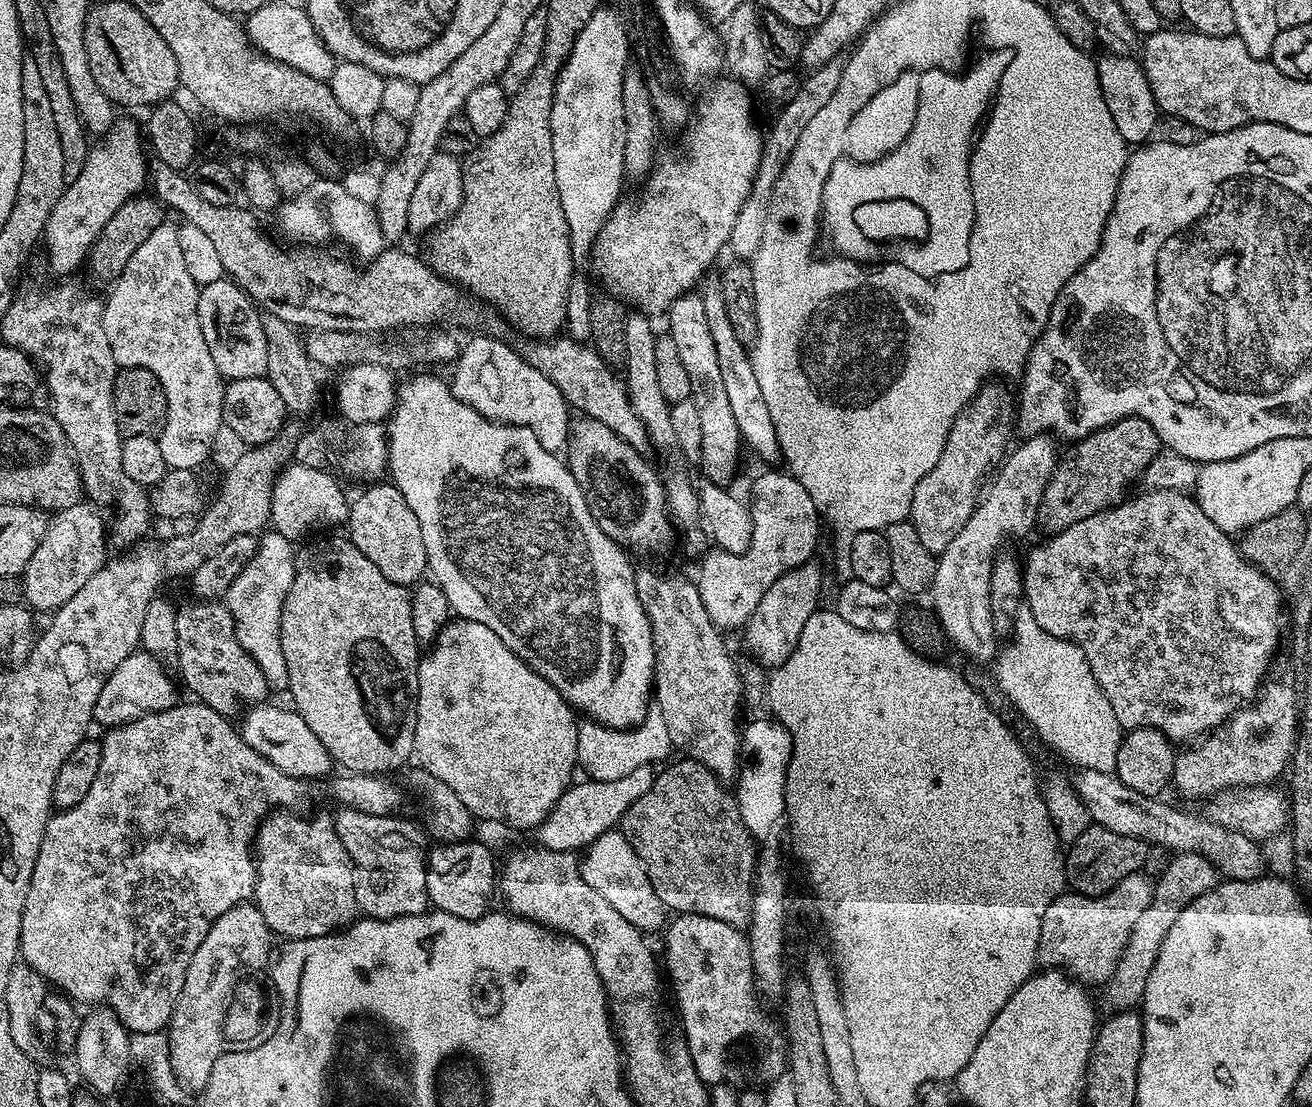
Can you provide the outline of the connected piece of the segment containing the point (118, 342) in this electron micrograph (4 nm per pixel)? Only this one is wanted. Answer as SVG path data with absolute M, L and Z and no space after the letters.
M172 222L158 226L130 254L111 288L112 293L104 300L102 326L106 326L117 365L150 370L166 390L166 426L158 437L162 458L169 468L200 470L212 452L216 435L222 432L226 381L210 358L206 338L202 338L202 322L198 320L201 285L188 269L180 232Z

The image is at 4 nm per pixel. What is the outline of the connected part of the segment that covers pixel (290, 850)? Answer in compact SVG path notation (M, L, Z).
M276 810L264 817L264 821L256 829L254 841L254 855L256 857L256 890L254 893L254 903L262 910L262 916L266 918L266 926L277 937L285 936L285 941L297 942L309 940L315 936L330 936L334 932L341 931L348 927L357 919L358 909L356 906L356 878L357 873L352 867L350 854L346 854L346 846L342 846L342 838L338 838L336 833L336 822L331 815L316 816L313 820L307 820L304 816L296 816L292 810Z

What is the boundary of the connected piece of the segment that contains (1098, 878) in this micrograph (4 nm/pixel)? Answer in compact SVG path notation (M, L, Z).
M1089 826L1066 852L1064 875L1071 891L1082 896L1105 896L1122 878L1140 872L1148 860L1149 845L1138 838L1114 834L1105 828Z

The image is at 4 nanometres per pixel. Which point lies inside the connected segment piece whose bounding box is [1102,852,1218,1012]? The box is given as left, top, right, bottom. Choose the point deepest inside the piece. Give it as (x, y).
(1188, 876)

